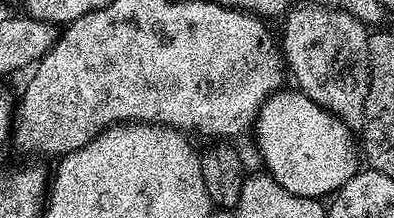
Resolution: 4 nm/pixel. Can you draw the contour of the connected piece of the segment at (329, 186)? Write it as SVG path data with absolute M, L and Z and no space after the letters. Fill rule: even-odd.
M282 89L271 95L259 109L251 131L257 134L257 151L272 179L279 181L287 193L324 200L357 174L359 147L353 144L354 132L339 117L315 105L301 90L292 90Z

